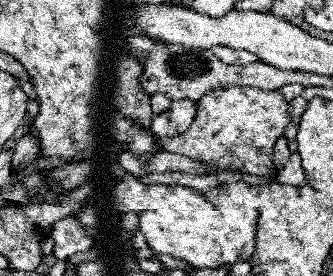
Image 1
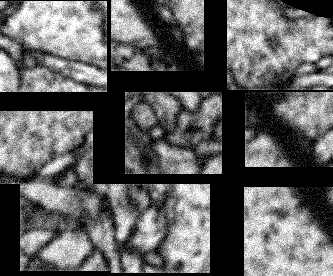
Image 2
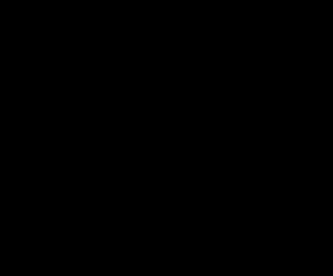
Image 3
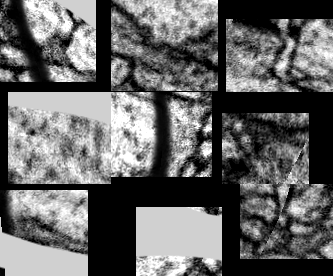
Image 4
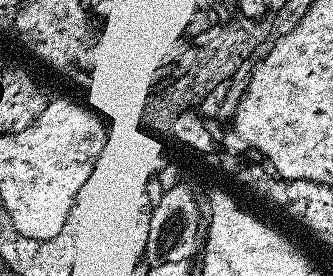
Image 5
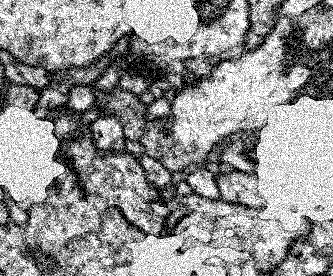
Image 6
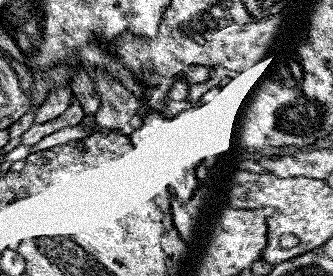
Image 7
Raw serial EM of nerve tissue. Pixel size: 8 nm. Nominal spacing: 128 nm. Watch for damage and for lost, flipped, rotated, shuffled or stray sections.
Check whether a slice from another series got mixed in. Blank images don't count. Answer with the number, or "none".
none

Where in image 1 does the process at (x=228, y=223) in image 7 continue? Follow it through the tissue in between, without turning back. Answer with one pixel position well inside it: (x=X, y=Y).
(x=209, y=226)

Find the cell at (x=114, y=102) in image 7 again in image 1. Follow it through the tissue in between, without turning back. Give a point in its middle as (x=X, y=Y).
(x=173, y=122)

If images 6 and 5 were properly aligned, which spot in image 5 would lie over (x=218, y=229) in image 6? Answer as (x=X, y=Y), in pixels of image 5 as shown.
(x=60, y=144)

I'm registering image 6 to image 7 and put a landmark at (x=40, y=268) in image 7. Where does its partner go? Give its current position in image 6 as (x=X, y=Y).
(x=3, y=262)

